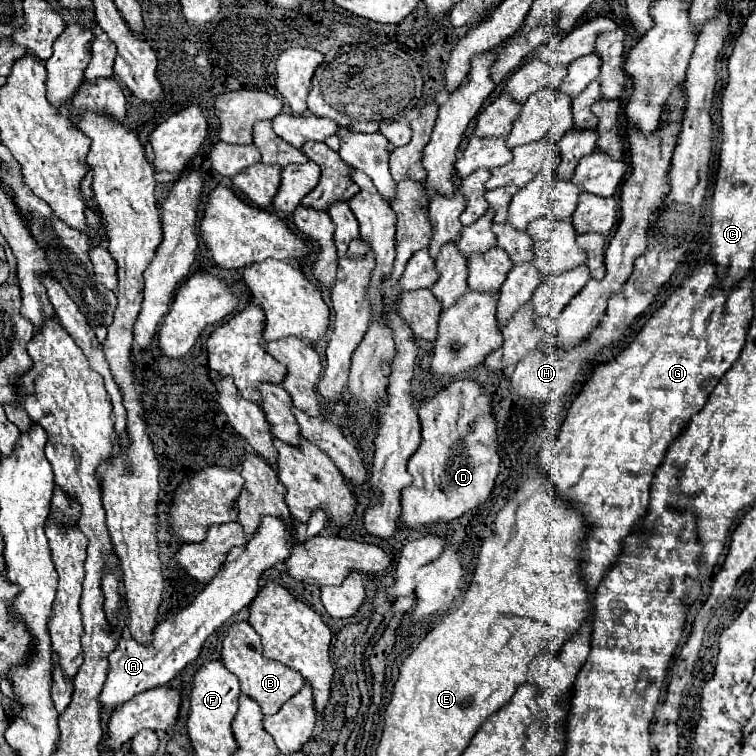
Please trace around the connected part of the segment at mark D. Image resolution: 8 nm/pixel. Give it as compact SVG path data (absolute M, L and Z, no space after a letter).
M451 380L419 406L421 446L409 460L413 484L403 490L401 520L409 528L425 528L433 522L455 520L487 500L499 474L497 422L493 418L493 398L483 394L477 380Z

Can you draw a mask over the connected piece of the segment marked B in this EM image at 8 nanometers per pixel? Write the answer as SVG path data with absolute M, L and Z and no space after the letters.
M239 622L239 624L233 624L229 628L229 632L227 632L225 640L223 640L221 656L223 656L225 668L239 678L241 694L255 700L261 706L263 714L275 714L305 684L305 678L299 672L287 668L285 664L281 664L277 660L269 660L269 658L263 656L261 638L253 630L253 626L247 624L247 622Z

